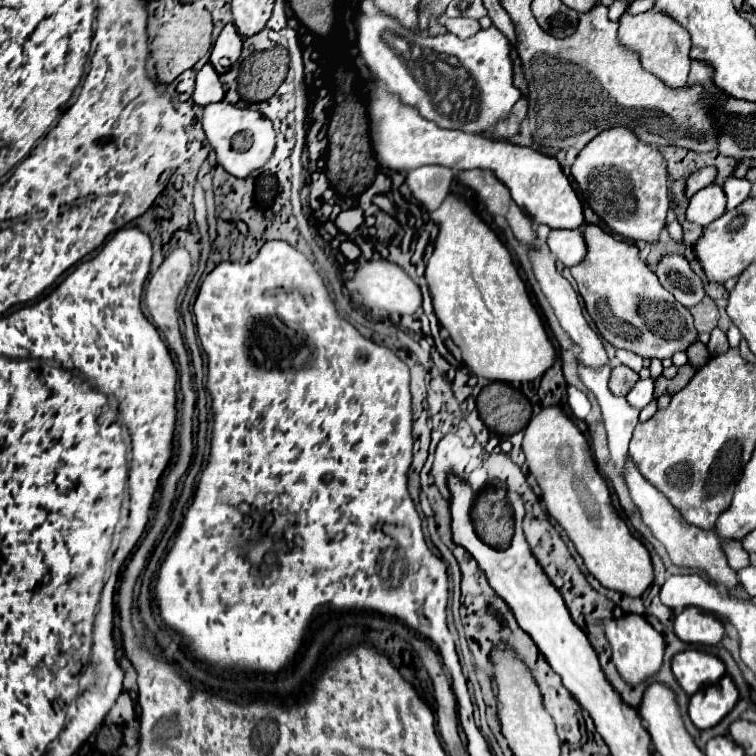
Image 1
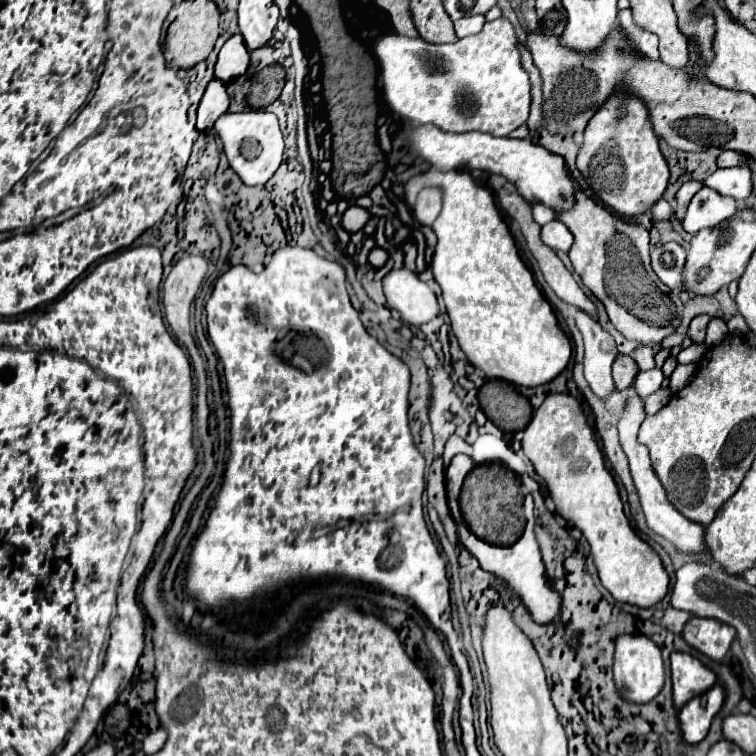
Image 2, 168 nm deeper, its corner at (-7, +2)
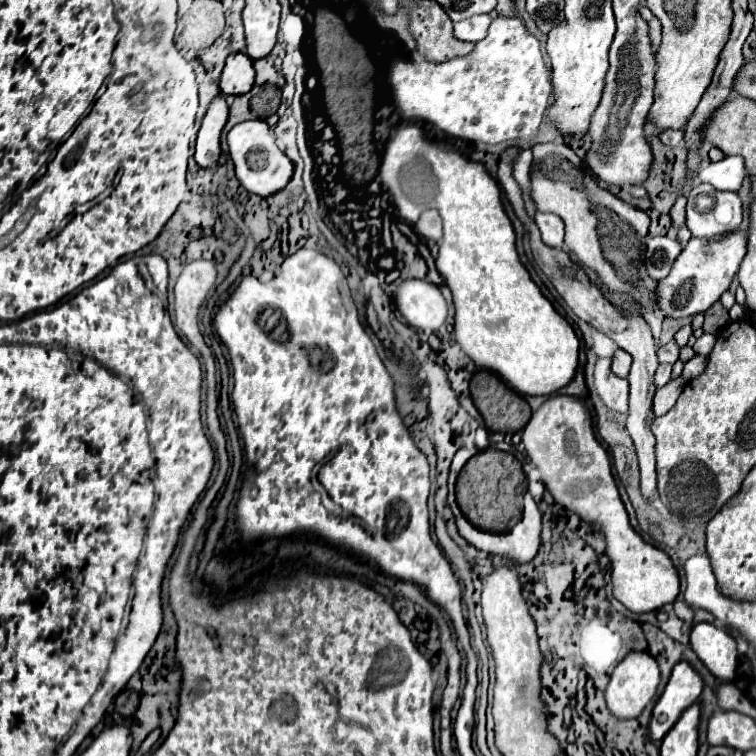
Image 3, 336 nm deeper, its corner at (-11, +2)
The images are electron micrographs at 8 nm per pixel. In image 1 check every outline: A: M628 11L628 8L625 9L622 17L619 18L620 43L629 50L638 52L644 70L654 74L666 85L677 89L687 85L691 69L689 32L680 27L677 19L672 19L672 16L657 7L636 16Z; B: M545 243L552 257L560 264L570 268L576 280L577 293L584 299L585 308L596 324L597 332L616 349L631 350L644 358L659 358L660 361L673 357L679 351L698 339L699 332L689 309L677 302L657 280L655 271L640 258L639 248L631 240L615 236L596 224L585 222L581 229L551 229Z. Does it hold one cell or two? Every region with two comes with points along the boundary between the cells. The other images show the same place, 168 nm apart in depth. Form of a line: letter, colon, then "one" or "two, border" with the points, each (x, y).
A: one
B: two, border (581, 229), (580, 234), (583, 238), (585, 251), (583, 257), (569, 267)

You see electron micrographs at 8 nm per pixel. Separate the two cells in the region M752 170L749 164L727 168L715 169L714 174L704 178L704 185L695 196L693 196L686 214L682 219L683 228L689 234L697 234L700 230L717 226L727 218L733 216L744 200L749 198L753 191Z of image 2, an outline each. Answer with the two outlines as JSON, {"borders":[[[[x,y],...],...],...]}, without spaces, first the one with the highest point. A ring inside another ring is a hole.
{"borders":[[[[749,164],[715,169],[714,174],[704,178],[704,186],[719,194],[734,198],[742,205],[753,191],[752,170]]],[[[704,186],[693,196],[686,214],[682,219],[683,228],[689,234],[697,234],[700,230],[717,226],[733,216],[740,204],[728,196],[723,196]]]]}

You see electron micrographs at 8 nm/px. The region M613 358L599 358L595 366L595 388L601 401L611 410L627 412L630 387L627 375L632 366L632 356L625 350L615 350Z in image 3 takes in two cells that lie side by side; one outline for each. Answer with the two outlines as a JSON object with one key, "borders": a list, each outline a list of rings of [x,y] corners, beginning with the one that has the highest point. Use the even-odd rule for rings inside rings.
{"borders":[[[[615,350],[611,360],[611,371],[619,378],[626,378],[632,366],[632,356],[625,352],[625,350]]],[[[599,358],[595,366],[595,388],[597,395],[601,397],[601,401],[611,410],[617,412],[627,412],[627,398],[629,398],[630,387],[626,378],[619,378],[611,371],[611,358]]]]}

